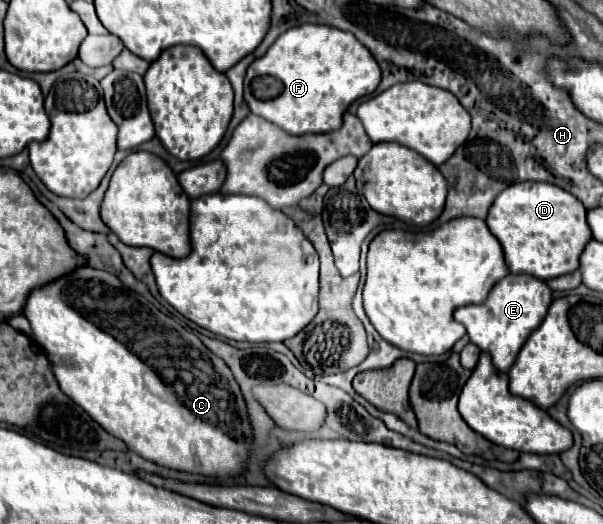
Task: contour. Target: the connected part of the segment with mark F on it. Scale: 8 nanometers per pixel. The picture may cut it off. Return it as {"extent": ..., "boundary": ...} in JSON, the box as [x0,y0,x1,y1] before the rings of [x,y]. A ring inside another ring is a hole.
{"extent":[244,25,380,135],"boundary":[[[298,25],[282,33],[262,57],[250,63],[246,71],[244,101],[254,115],[264,117],[290,135],[328,133],[336,131],[342,125],[342,115],[348,105],[364,95],[370,95],[378,87],[378,83],[380,67],[374,61],[372,53],[360,41],[356,41],[354,35],[326,25]]]}

